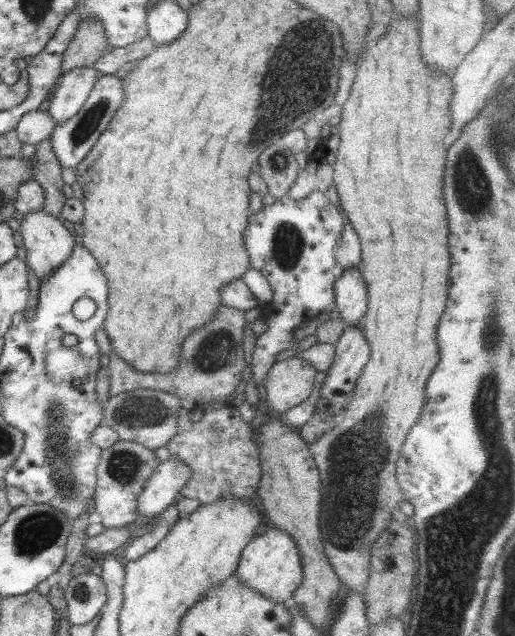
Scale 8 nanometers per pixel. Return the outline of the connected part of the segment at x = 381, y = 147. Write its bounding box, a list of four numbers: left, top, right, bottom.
[309,16,453,592]

